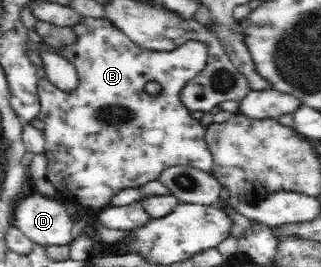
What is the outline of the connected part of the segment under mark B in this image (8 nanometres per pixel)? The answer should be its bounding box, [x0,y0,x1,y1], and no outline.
[38,17,213,210]

